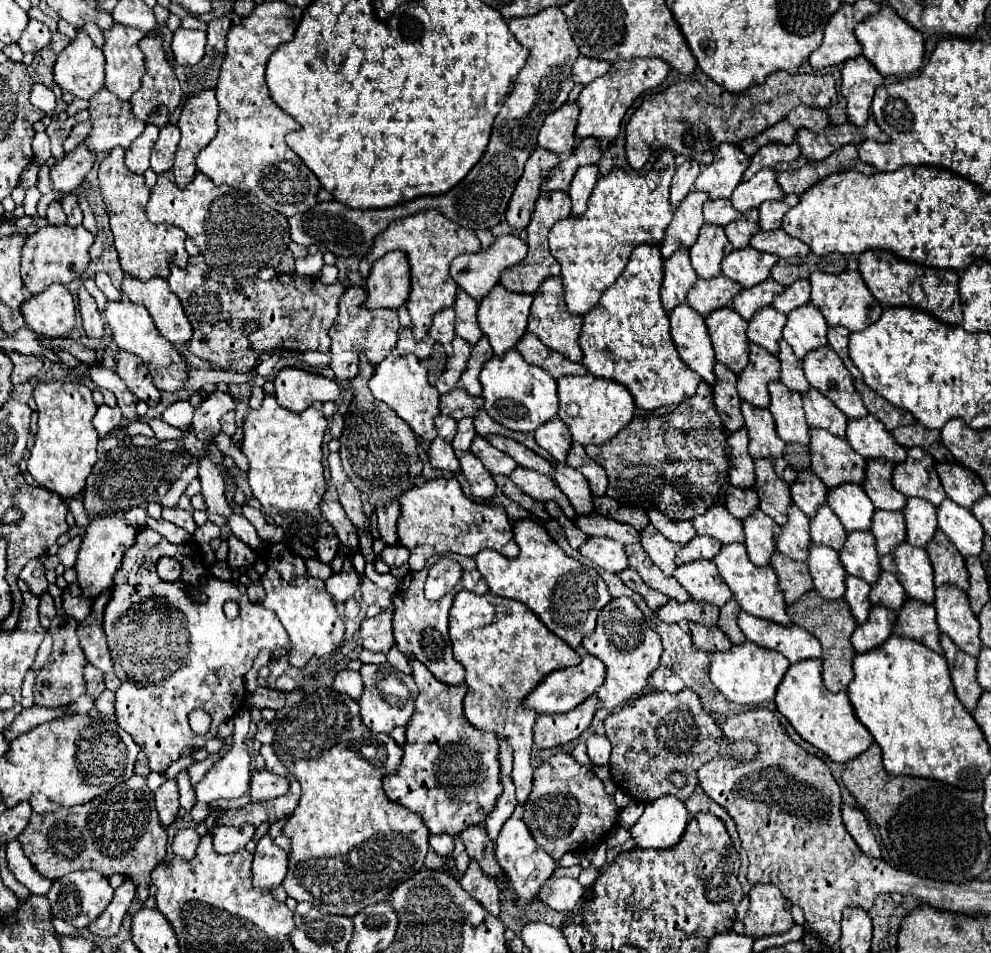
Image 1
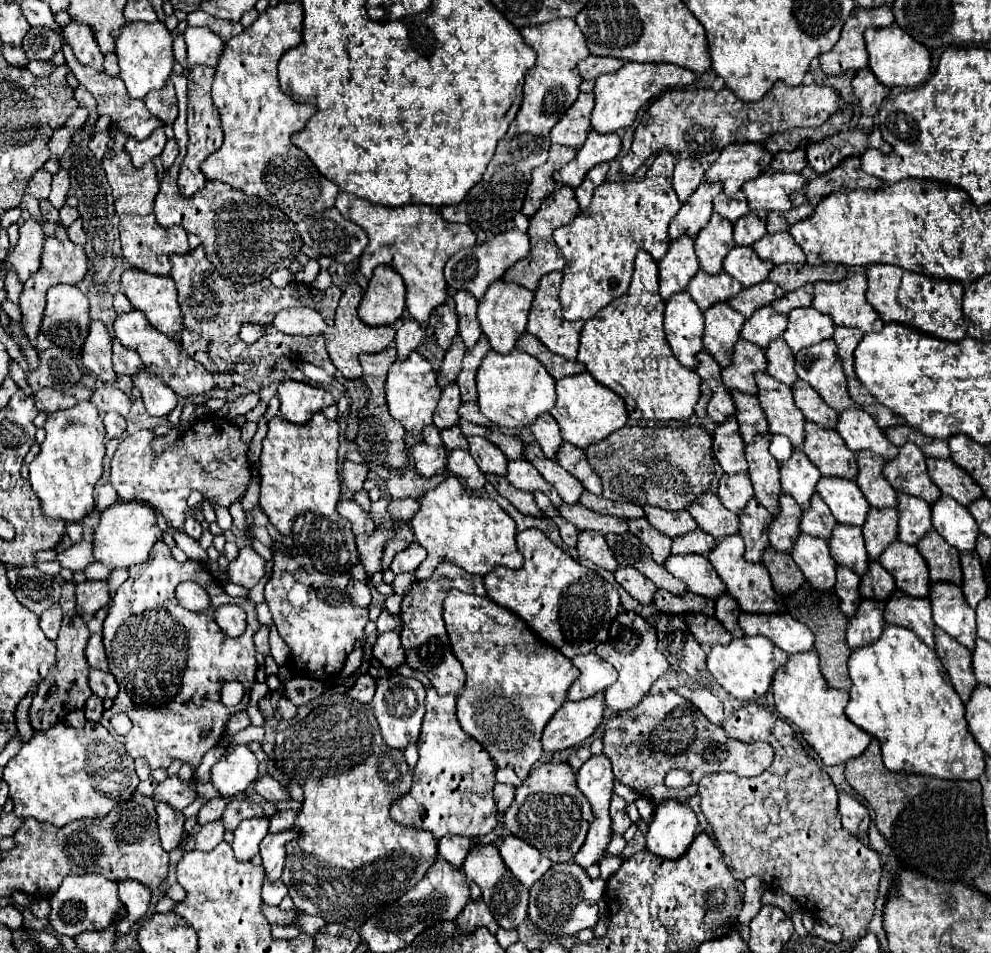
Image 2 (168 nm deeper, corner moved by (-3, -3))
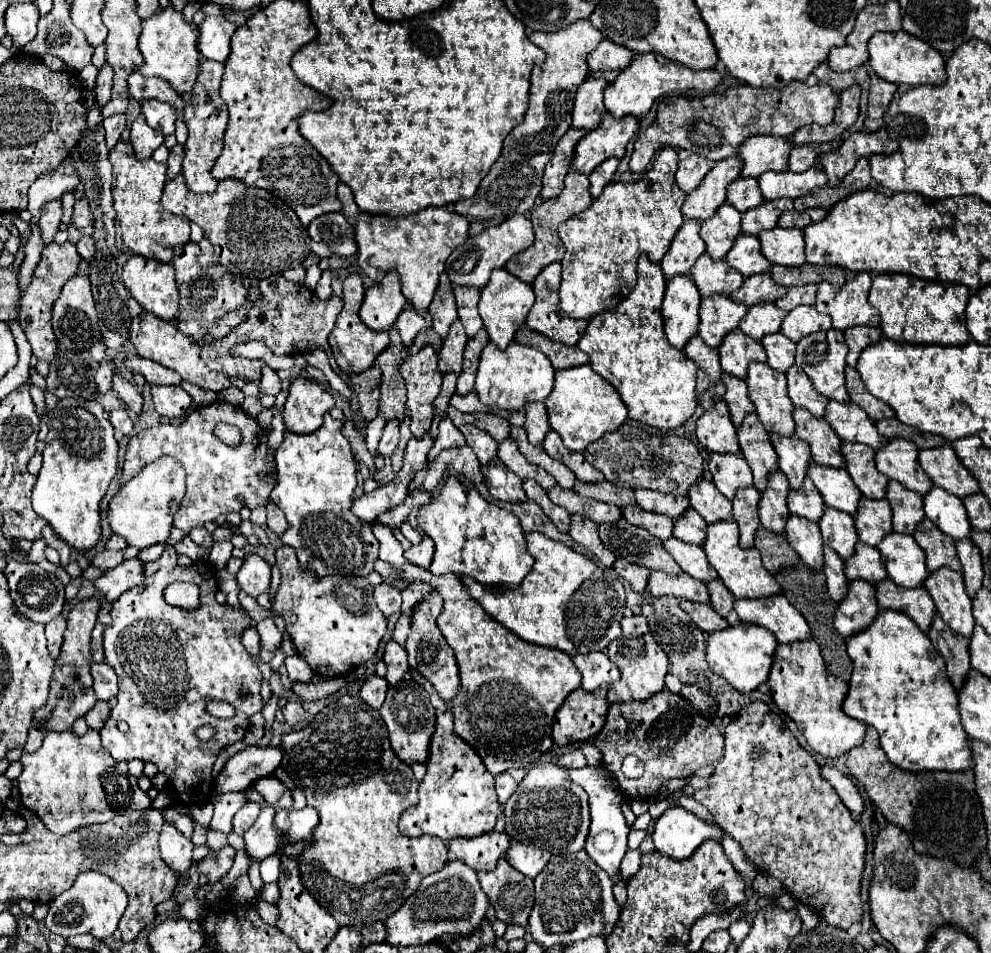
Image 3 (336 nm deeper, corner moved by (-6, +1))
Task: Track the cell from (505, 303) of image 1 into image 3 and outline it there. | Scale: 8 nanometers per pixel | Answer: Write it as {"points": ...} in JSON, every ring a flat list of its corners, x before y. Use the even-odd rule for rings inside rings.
{"points":[[498,269,498,271,492,271,492,277,488,281,488,285,482,289,482,295,480,295,480,305,478,305,478,311,480,311,480,317,484,321,484,327,490,335,490,341,498,347,498,349,506,349,512,341,514,341,514,333,524,325,526,321,526,315,528,311,532,309,534,305,534,291,528,283,520,281,518,277,510,275,506,269]]}

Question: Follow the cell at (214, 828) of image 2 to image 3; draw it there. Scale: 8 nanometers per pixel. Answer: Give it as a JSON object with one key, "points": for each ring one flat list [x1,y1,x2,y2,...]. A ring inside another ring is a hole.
{"points":[[214,793,210,801,214,805,214,817,212,817,210,829,228,835,232,831,234,813,246,803,244,795,242,793]]}

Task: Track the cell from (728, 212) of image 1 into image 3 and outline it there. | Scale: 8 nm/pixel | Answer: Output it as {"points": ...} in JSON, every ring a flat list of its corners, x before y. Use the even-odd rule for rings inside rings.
{"points":[[742,177,732,181,728,187,728,193,726,193,726,203,734,205,740,213,762,205,764,199,758,189,758,181,756,179,742,179]]}

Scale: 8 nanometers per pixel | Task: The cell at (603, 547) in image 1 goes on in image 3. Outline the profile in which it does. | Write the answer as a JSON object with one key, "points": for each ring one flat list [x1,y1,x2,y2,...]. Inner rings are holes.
{"points":[[572,515,572,523,570,523,570,537,574,541,578,541,580,545,584,545,590,553,594,553,600,563,604,567,612,567,614,561,616,561,616,555,612,551,608,551,600,537,598,537,598,525,586,517,578,517,578,515]]}

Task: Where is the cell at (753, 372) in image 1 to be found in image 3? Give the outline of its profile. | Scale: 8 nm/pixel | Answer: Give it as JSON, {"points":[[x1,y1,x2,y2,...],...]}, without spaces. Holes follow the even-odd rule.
{"points":[[740,329,730,331,720,345,722,371,738,379,746,379,746,369,752,361,766,363,766,351,760,341,744,335]]}

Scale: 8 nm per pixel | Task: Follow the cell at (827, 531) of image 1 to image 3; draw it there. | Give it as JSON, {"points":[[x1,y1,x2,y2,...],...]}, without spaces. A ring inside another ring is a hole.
{"points":[[810,477,802,485,802,489,798,489,798,491,792,489,790,491,790,495,788,495,788,509,790,509,792,515,804,517,804,519,814,521,814,523,818,523,822,519,822,513,824,513,826,505,824,505,818,489,810,481]]}

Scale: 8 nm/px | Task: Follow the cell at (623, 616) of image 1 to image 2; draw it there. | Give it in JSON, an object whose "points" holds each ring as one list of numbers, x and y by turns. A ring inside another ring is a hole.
{"points":[[633,611,623,613,613,621,613,627,609,631,609,641,599,643,595,647,595,653,599,657,603,657,607,663,611,663,619,673,617,683,613,683,611,687,605,689,605,703,615,713,619,713,623,709,631,709,637,703,641,703,641,699,649,693,653,681,657,681,669,667,665,657,657,651,655,629,641,615,637,615]]}

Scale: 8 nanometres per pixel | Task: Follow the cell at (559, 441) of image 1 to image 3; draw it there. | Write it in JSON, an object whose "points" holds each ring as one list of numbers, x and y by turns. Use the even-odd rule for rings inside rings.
{"points":[[530,403,526,405,526,433,528,433,528,441,530,445,542,445,550,425,548,425,548,411,544,407,544,403]]}

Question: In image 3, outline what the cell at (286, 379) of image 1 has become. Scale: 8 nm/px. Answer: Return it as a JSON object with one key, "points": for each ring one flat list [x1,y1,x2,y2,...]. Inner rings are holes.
{"points":[[296,379,290,385,284,405,284,423,292,433,310,433,322,425,322,415,334,407,330,391,320,387,314,379]]}

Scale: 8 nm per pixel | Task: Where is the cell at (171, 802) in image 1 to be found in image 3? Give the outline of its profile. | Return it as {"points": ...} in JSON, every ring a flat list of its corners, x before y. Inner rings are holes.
{"points":[[164,821,160,831,160,855,178,873,192,865,192,841,186,839,170,821]]}

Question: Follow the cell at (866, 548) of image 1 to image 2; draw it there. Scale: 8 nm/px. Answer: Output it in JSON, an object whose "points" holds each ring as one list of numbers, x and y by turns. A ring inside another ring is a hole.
{"points":[[837,523,833,529,833,535,829,539,829,549,831,549,831,557,835,559,835,563,849,567,859,577,867,573,869,557,865,553,861,527]]}

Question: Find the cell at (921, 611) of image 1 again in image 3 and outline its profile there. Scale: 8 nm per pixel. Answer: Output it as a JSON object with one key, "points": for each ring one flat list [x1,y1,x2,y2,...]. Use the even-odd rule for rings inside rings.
{"points":[[884,579,876,585,876,597,882,609,892,609,908,615,922,629,922,633,928,633,936,615,936,607,924,587,906,589,890,579]]}

